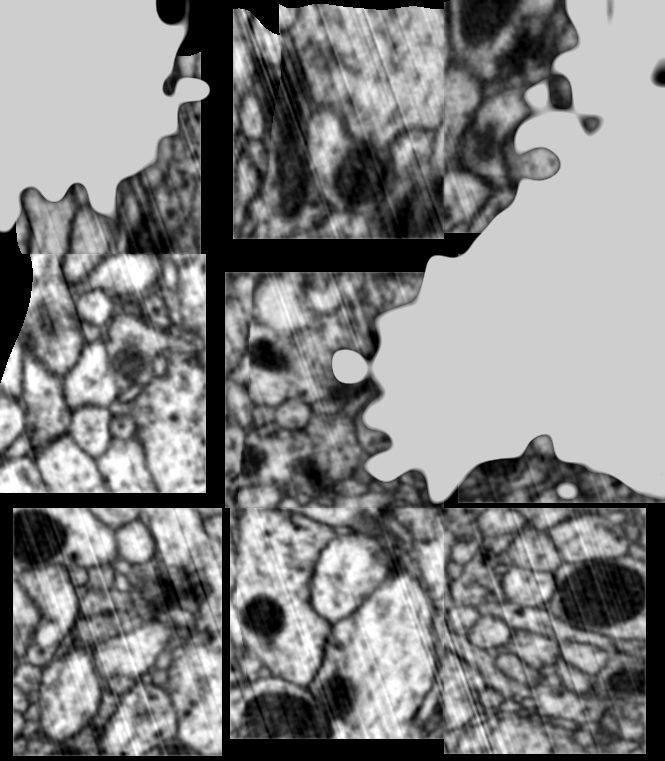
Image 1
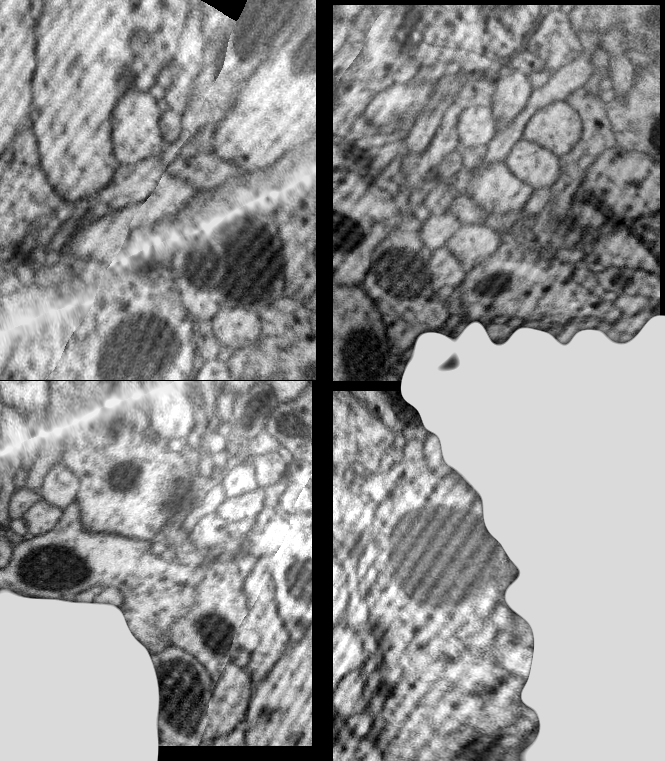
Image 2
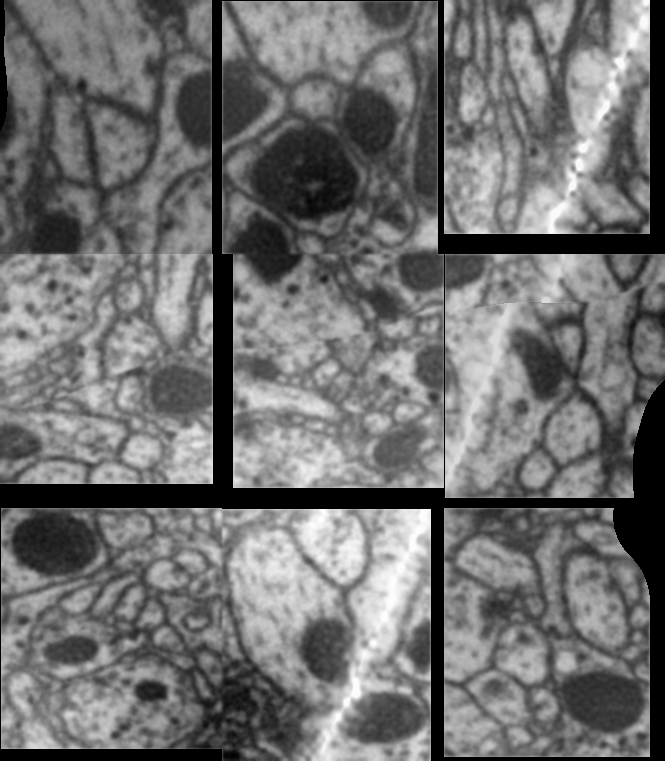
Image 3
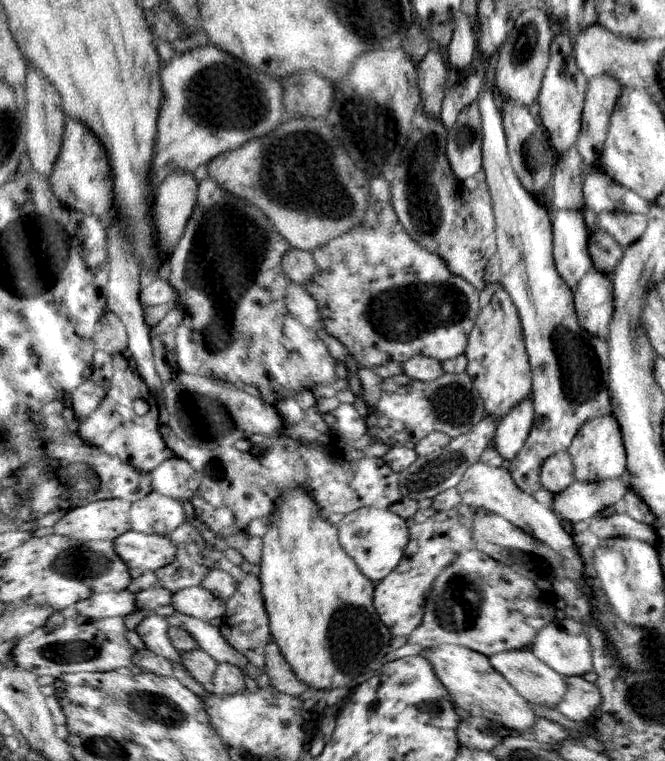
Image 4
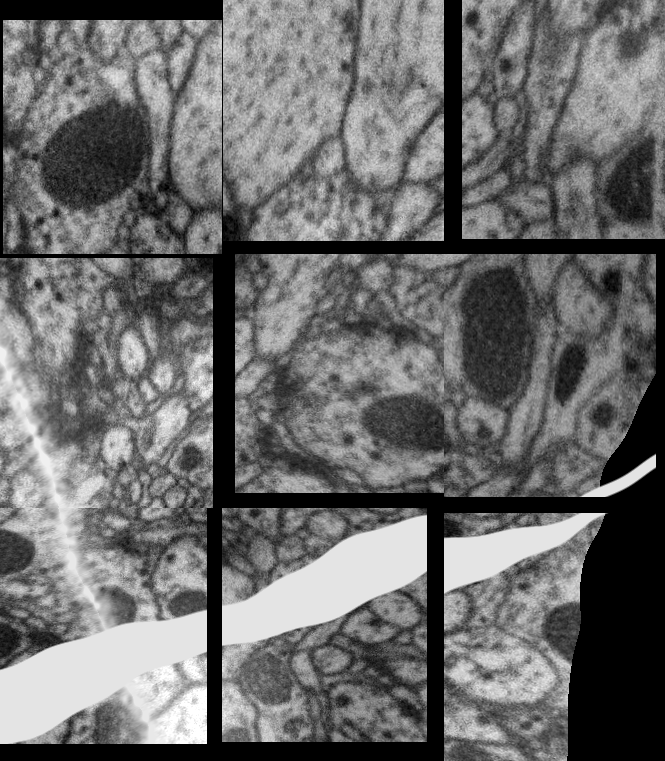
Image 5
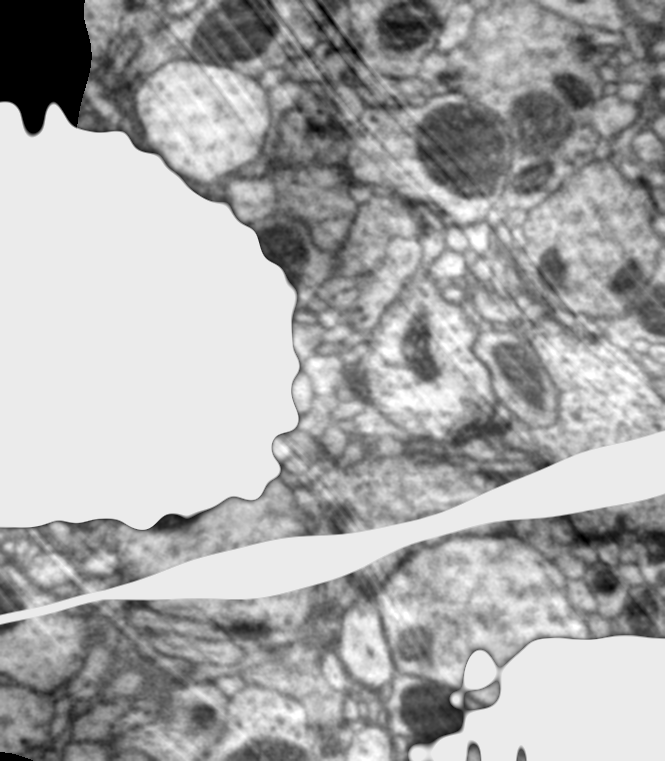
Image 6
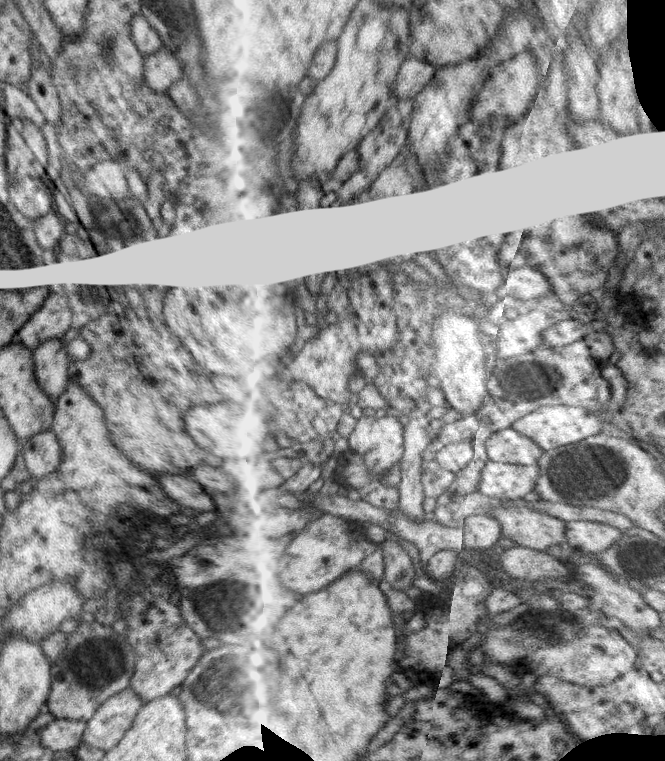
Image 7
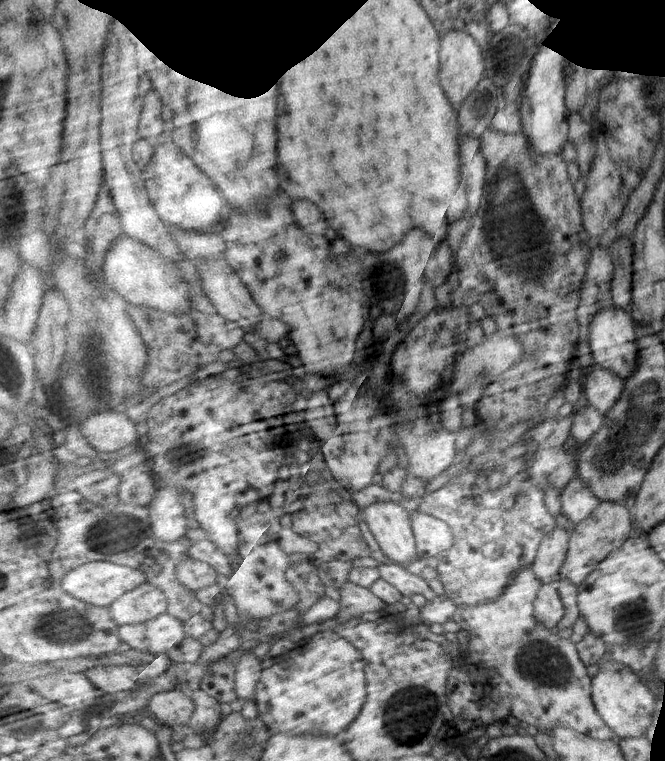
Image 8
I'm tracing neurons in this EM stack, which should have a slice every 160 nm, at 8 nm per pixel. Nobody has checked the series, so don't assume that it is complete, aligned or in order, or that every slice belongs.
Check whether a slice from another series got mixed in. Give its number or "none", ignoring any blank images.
6

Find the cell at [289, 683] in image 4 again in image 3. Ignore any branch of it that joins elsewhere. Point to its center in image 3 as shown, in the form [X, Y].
[224, 633]

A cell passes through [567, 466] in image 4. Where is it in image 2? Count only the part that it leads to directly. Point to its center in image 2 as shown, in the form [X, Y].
[40, 519]

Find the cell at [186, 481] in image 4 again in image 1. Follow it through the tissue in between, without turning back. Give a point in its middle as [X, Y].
[495, 520]

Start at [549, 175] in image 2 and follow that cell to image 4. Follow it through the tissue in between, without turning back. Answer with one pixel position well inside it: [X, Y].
[154, 515]

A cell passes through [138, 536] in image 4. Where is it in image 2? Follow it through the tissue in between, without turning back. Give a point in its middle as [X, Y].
[494, 188]

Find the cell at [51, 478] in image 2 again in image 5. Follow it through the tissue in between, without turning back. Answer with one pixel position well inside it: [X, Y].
[25, 499]

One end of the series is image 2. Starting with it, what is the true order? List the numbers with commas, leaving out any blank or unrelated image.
2, 5, 8, 7, 1, 3, 4

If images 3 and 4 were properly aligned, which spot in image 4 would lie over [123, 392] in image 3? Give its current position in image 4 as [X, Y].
[162, 431]

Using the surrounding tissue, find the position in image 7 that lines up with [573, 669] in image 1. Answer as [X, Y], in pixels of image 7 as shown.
[580, 544]

